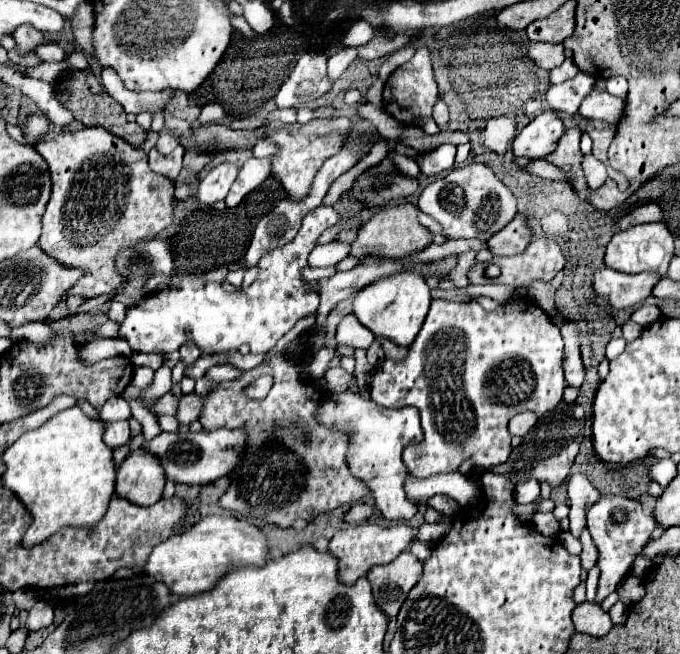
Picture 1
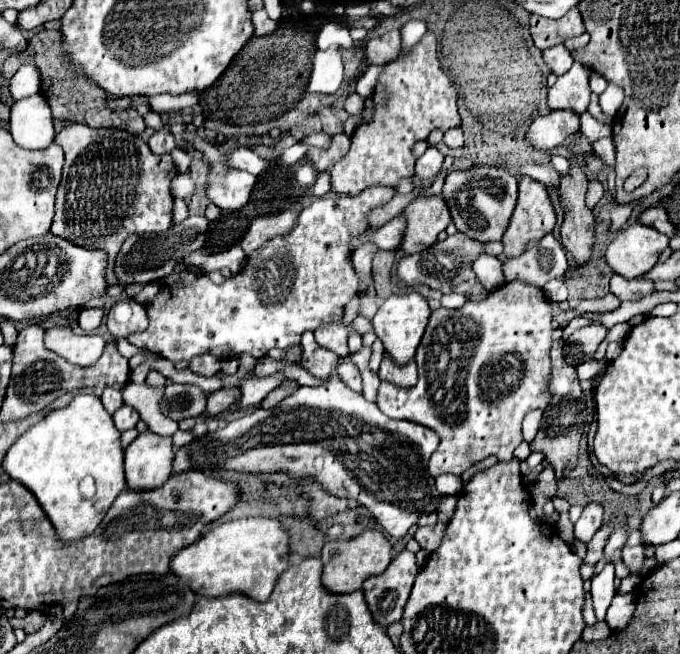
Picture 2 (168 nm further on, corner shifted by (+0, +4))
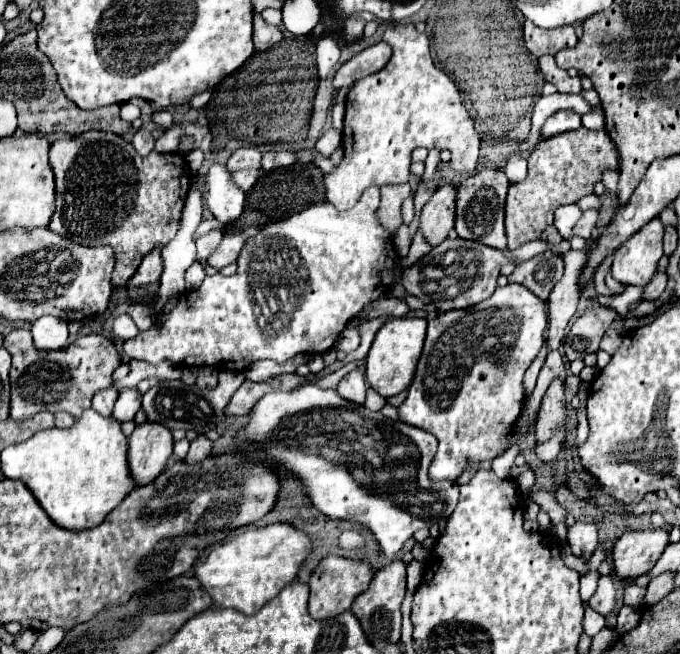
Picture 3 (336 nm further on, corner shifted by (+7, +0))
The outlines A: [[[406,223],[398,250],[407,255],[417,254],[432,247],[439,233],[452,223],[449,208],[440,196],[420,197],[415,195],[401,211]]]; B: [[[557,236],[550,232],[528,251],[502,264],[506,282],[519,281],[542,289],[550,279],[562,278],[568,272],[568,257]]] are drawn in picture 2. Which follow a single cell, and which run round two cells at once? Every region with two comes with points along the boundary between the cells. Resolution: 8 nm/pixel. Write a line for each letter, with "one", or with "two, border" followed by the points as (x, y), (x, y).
A: one
B: one

